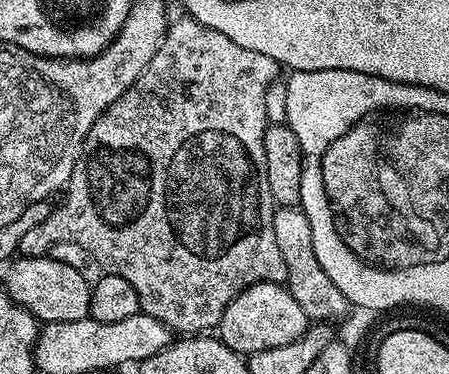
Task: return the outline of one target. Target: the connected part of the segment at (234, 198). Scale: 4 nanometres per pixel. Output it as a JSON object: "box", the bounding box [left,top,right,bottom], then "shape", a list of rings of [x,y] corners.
{"box":[20,16,287,336],"shape":[[[181,16],[178,22],[176,19],[169,29],[166,30],[165,39],[161,41],[161,47],[155,52],[151,64],[147,64],[147,68],[135,80],[135,84],[131,84],[131,88],[127,88],[127,92],[123,92],[123,96],[115,104],[109,106],[108,110],[101,114],[99,120],[93,125],[91,132],[85,138],[79,160],[71,172],[67,185],[64,187],[63,195],[65,194],[65,199],[58,206],[54,205],[50,209],[47,220],[43,220],[43,224],[35,224],[35,228],[31,228],[31,232],[23,235],[20,253],[26,258],[43,258],[48,255],[51,247],[60,242],[80,244],[81,247],[87,248],[87,252],[91,252],[91,256],[95,256],[95,260],[99,260],[104,273],[123,276],[123,280],[127,280],[127,284],[131,284],[131,288],[135,288],[135,292],[139,296],[142,314],[155,316],[155,320],[167,324],[170,330],[181,336],[197,336],[202,332],[212,331],[209,330],[212,326],[213,329],[220,327],[223,312],[227,312],[227,304],[231,304],[231,300],[235,300],[235,296],[243,293],[248,286],[254,286],[257,282],[284,283],[287,276],[287,264],[283,264],[283,255],[279,252],[279,244],[275,244],[275,228],[273,227],[275,203],[271,196],[271,187],[267,185],[267,156],[263,156],[265,127],[270,125],[271,122],[271,118],[269,118],[269,85],[276,80],[277,70],[279,71],[279,63],[271,60],[271,56],[263,56],[263,52],[251,52],[251,48],[239,48],[239,44],[235,44],[235,40],[227,40],[227,36],[223,36],[223,32],[215,32],[215,28],[207,28],[203,24],[196,22],[194,18]]]}

